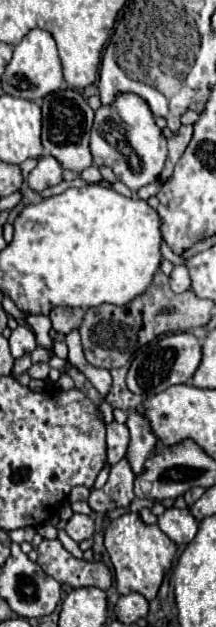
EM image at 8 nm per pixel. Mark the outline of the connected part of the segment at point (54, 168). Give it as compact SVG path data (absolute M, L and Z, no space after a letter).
M40 157L38 165L28 175L28 185L34 191L44 191L46 187L58 185L62 181L62 167L54 157Z

